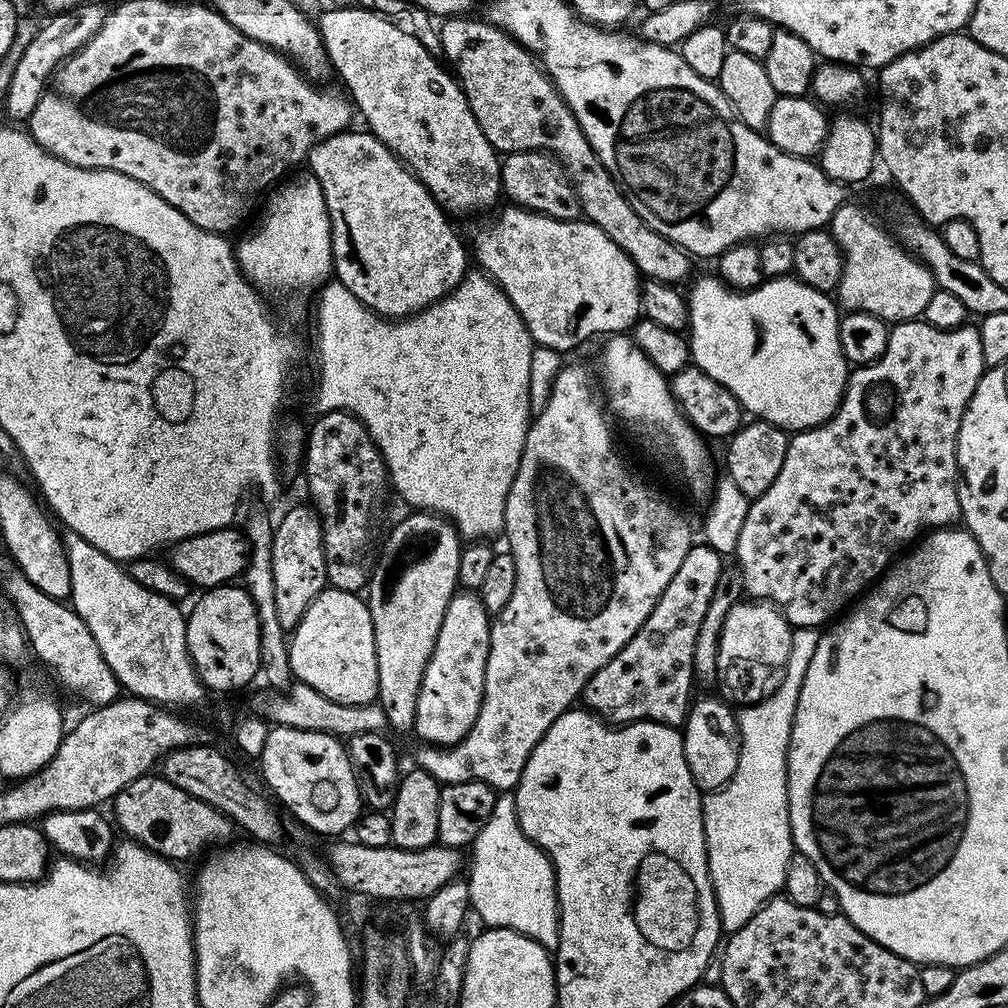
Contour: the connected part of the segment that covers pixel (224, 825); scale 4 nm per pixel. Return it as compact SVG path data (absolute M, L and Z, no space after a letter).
M159 774L139 776L134 782L127 784L116 795L115 800L111 801L111 808L113 814L116 815L116 818L114 817L115 827L119 831L121 828L124 831L123 835L127 839L135 840L143 848L149 848L152 852L157 852L165 860L171 860L173 862L192 860L196 856L196 851L203 844L212 844L215 840L228 842L233 839L232 832L234 833L234 825L227 816L223 816L218 810L214 810L214 806L210 806L206 802L202 802L198 798L186 794L186 790L178 790L178 786L166 782L163 776Z

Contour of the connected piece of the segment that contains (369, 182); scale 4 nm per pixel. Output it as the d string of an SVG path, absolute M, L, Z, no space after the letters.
M367 130L356 131L339 132L322 142L318 142L308 151L306 168L310 175L318 178L318 186L322 186L322 198L326 198L326 210L332 227L332 266L335 279L342 286L346 286L346 290L350 290L350 294L354 294L354 298L358 298L358 302L365 304L372 312L377 312L380 316L395 322L409 316L415 316L416 313L439 302L444 296L450 295L462 283L465 273L469 271L468 260L470 264L470 256L466 251L465 241L463 244L459 234L452 229L452 224L448 221L451 219L436 199L429 194L421 180L378 137Z

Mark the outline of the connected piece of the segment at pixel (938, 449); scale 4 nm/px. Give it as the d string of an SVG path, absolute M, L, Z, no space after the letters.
M923 318L893 323L882 358L878 358L872 364L853 367L849 371L848 385L844 387L844 397L841 398L836 413L825 424L819 424L816 428L808 428L805 432L795 433L789 439L786 459L782 462L782 471L779 472L778 478L774 478L774 482L770 486L770 490L766 490L766 494L757 496L751 501L734 553L735 563L744 579L744 591L753 601L774 605L788 619L793 629L819 629L820 624L827 625L829 622L835 621L861 593L871 589L885 575L889 565L917 537L929 530L939 530L955 525L961 519L958 490L956 489L958 483L956 439L958 438L958 430L962 426L962 417L966 406L986 371L986 365L982 358L982 338L979 327L972 325L971 328L970 325L971 323L965 322L958 328L942 330L930 326Z

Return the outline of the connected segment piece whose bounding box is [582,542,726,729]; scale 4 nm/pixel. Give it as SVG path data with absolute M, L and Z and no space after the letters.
M705 542L693 543L692 549L682 558L682 566L678 566L678 574L670 578L670 586L662 594L662 598L654 606L650 618L642 622L638 634L586 682L582 697L583 707L600 717L612 726L637 724L639 720L653 720L656 724L664 724L668 728L679 729L684 724L689 707L694 700L692 684L694 677L694 642L698 642L698 626L702 626L702 618L706 618L706 606L710 606L710 598L714 595L714 586L726 566L726 560Z

